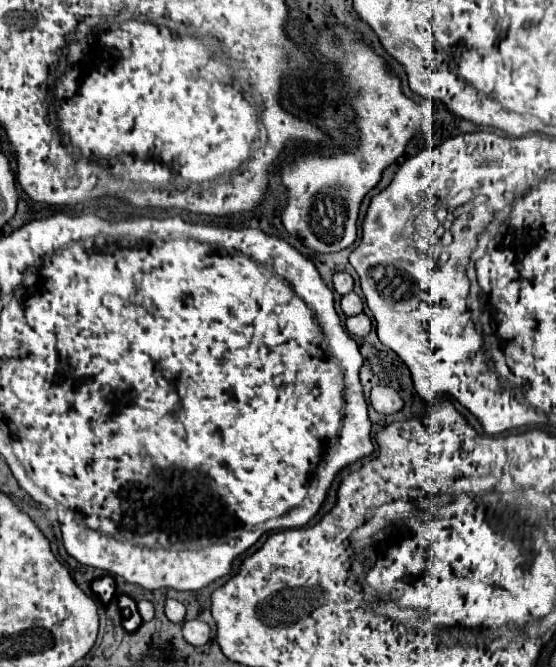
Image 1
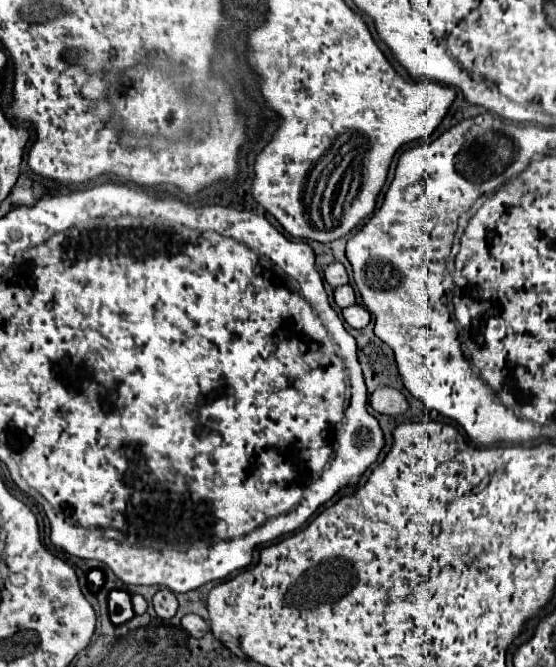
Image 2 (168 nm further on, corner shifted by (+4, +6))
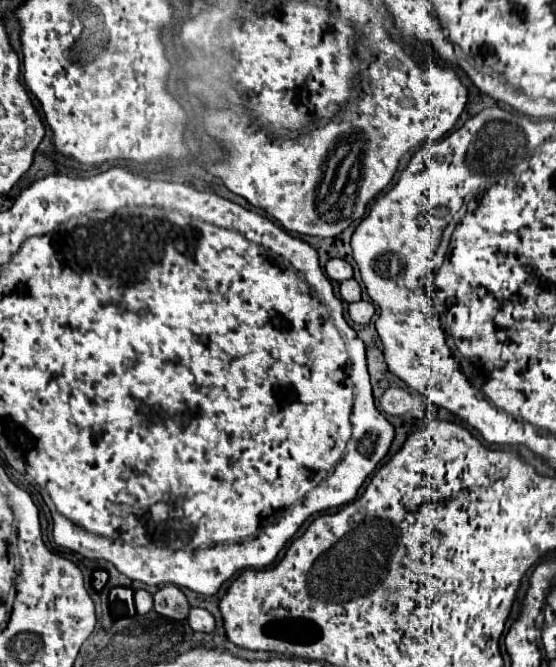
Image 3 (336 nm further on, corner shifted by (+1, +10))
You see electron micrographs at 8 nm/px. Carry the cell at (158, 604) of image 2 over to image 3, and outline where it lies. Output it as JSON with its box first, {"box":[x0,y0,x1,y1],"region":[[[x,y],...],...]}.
{"box":[154,586,188,620],"region":[[[164,586],[154,594],[154,610],[162,616],[182,620],[188,616],[188,600],[176,586]]]}

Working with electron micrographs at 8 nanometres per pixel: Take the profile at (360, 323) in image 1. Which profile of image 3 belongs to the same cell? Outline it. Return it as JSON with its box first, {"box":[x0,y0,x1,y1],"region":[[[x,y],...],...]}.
{"box":[348,300,374,324],"region":[[[360,300],[360,302],[354,302],[348,306],[348,314],[356,324],[368,324],[370,318],[374,316],[374,306],[370,302]]]}

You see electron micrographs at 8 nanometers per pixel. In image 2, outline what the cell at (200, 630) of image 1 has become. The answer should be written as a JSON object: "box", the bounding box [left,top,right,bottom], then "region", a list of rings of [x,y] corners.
{"box":[181,614,209,638],"region":[[[185,614],[185,616],[181,618],[181,624],[183,624],[183,628],[185,628],[191,636],[195,636],[195,638],[203,638],[205,632],[209,630],[209,624],[207,624],[201,616],[197,616],[197,614]]]}

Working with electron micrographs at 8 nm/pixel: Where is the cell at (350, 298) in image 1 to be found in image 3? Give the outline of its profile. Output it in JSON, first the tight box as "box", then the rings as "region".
{"box":[340,280,360,304],"region":[[[344,280],[340,284],[340,296],[342,300],[346,300],[348,304],[350,302],[358,302],[360,300],[360,286],[356,280]]]}

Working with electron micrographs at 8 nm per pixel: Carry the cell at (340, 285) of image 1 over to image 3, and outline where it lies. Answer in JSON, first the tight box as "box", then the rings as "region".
{"box":[326,258,352,282],"region":[[[332,258],[326,262],[326,274],[336,280],[336,282],[342,282],[342,280],[348,280],[352,278],[352,266],[348,262],[344,262],[342,258]]]}

